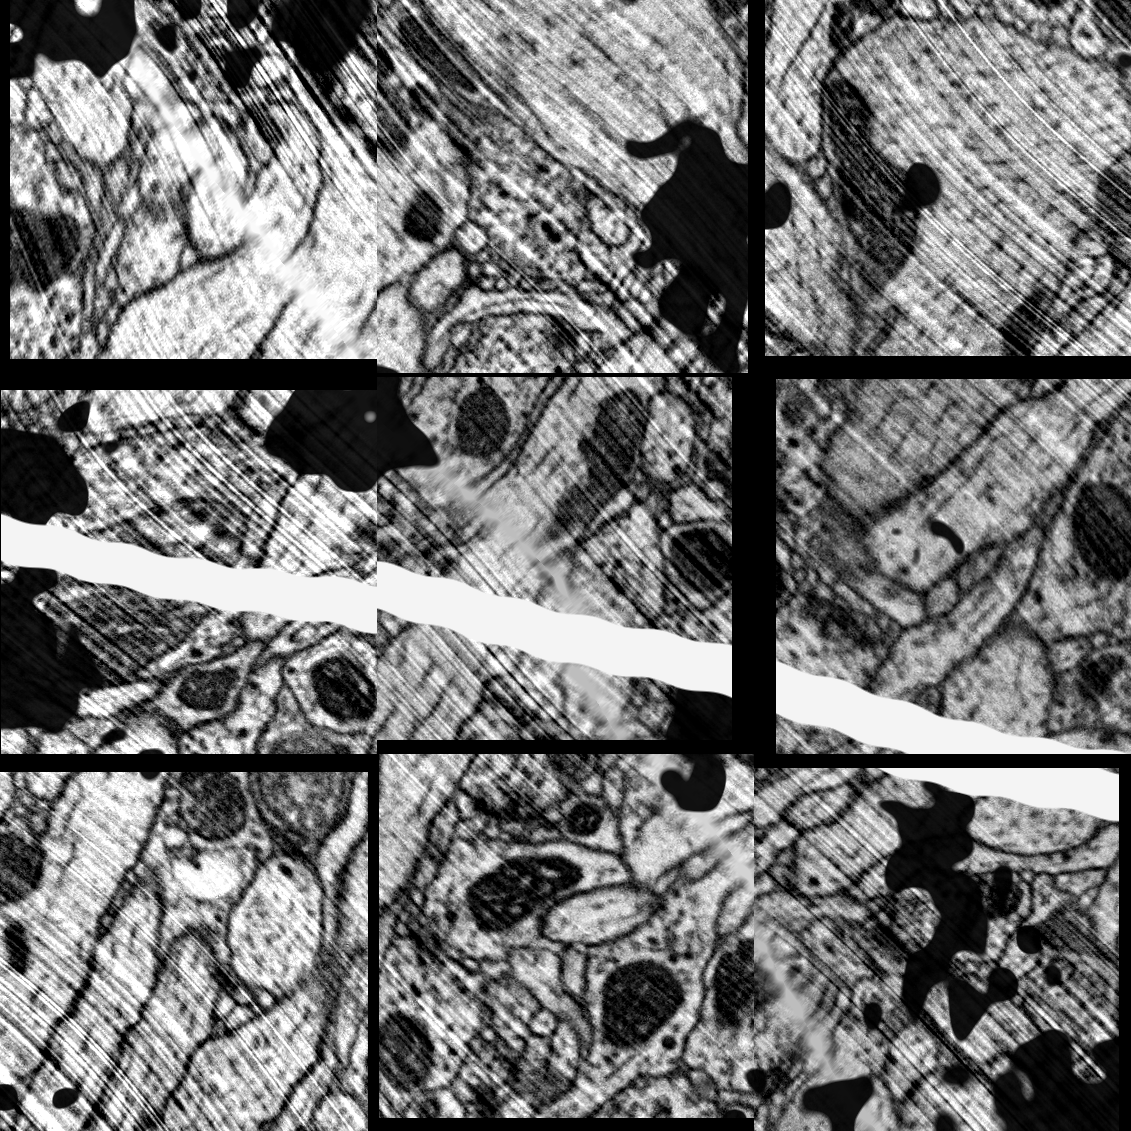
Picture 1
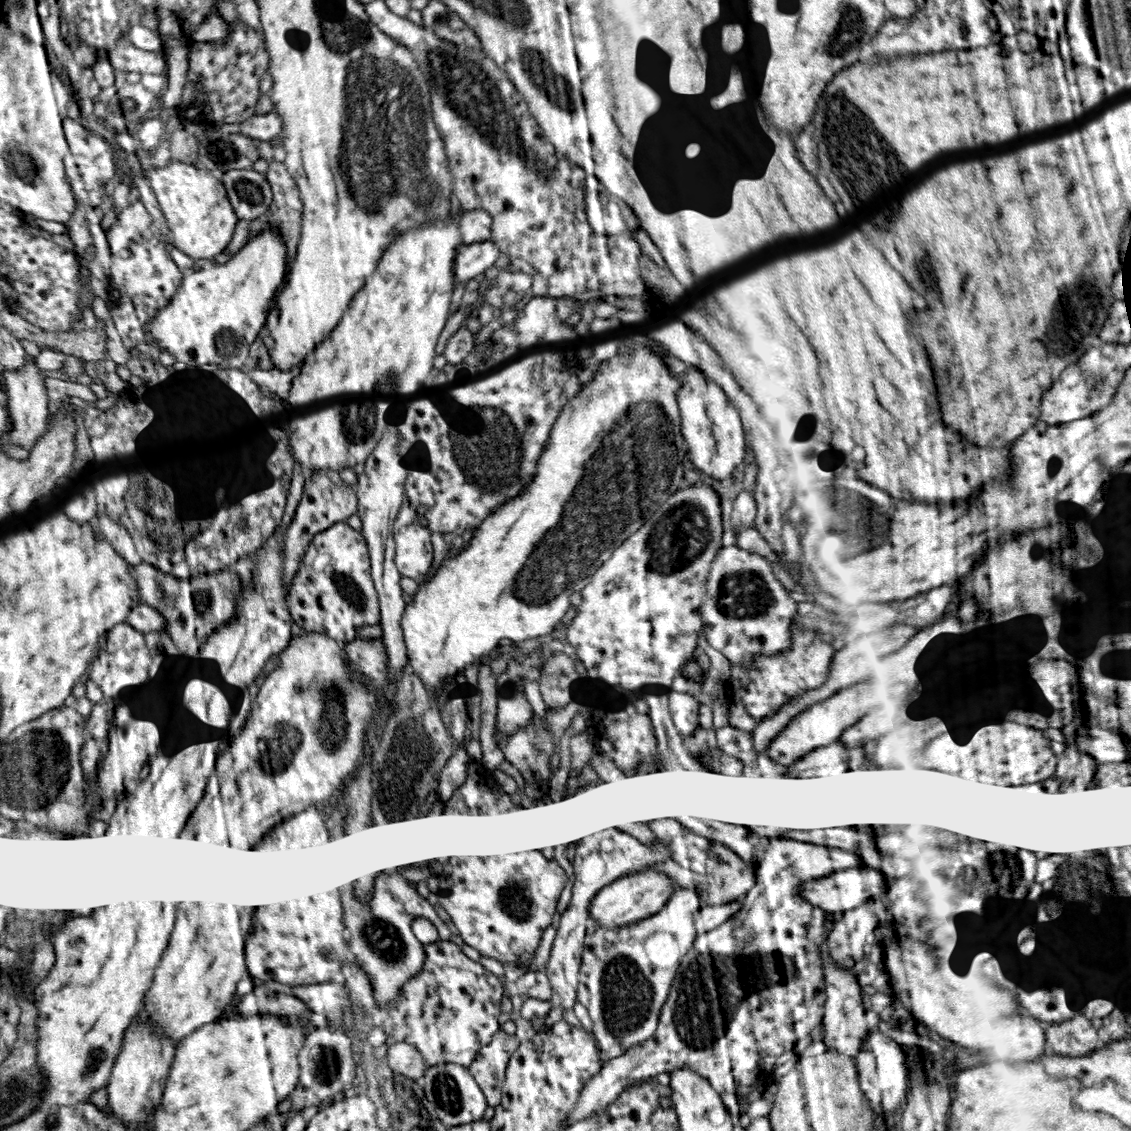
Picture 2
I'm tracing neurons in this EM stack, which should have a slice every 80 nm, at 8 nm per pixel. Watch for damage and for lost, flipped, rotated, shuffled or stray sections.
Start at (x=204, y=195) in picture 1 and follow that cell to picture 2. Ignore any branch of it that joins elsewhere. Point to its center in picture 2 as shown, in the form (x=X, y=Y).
(x=197, y=209)

